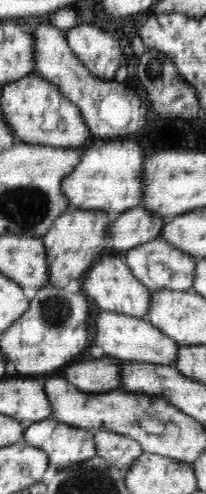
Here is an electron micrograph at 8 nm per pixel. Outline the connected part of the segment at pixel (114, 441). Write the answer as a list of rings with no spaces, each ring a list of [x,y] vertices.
[[[106,430],[94,433],[97,455],[123,471],[127,471],[143,453],[140,443],[129,436]]]

